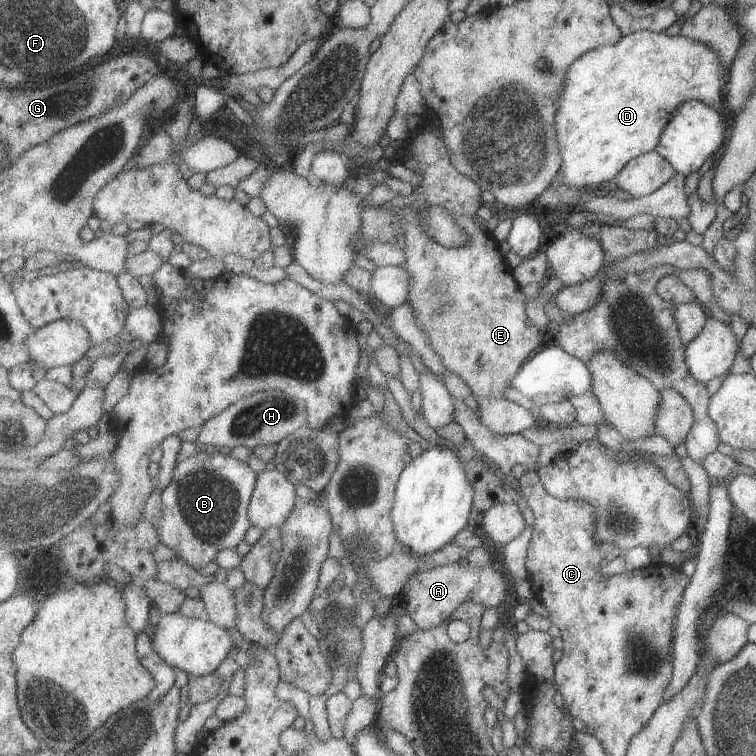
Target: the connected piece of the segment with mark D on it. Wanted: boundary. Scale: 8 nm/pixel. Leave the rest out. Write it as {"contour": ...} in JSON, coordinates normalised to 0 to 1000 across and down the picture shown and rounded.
{"contour":[[[844,40],[810,60],[782,65],[763,75],[753,86],[746,118],[738,130],[734,168],[742,217],[735,238],[753,249],[770,249],[812,235],[828,214],[865,198],[876,172],[899,138],[921,132],[944,144],[956,143],[962,122],[958,102],[962,98],[938,60],[880,41]]]}

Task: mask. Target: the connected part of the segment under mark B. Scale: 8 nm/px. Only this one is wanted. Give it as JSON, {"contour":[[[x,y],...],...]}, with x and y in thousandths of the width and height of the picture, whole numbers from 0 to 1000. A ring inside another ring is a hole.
{"contour":[[[283,594],[234,612],[229,623],[229,635],[216,655],[216,685],[209,697],[213,720],[231,728],[234,739],[245,741],[253,751],[266,757],[276,743],[287,741],[287,733],[294,728],[311,725],[324,714],[327,701],[335,696],[329,671],[340,643],[341,627],[325,611]]]}

